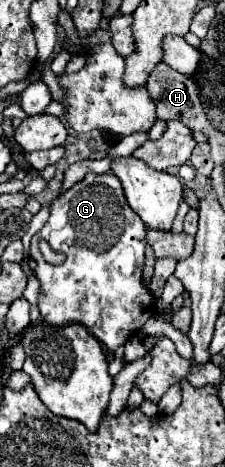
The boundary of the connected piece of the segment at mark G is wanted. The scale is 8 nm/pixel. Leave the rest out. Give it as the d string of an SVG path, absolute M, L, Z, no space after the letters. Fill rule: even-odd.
M86 174L70 190L52 200L50 218L46 226L32 238L30 254L38 262L34 274L42 286L38 298L42 320L52 326L80 324L92 336L96 336L110 352L114 352L132 334L136 334L148 318L156 314L156 300L150 294L150 290L142 284L144 248L146 248L146 226L142 224L140 216L128 206L120 180L116 180L116 176L112 174L96 174L96 176ZM40 238L44 238L54 252L66 254L66 260L58 266L48 264L38 248Z

